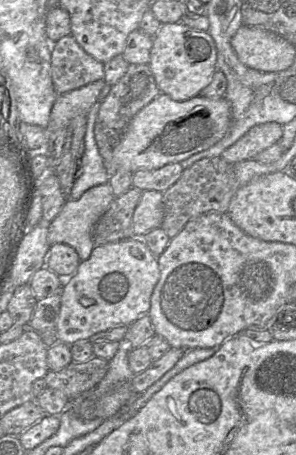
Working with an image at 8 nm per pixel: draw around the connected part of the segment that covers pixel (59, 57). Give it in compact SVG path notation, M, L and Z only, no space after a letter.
M72 35L52 43L51 78L57 95L104 79L104 63L88 55Z

